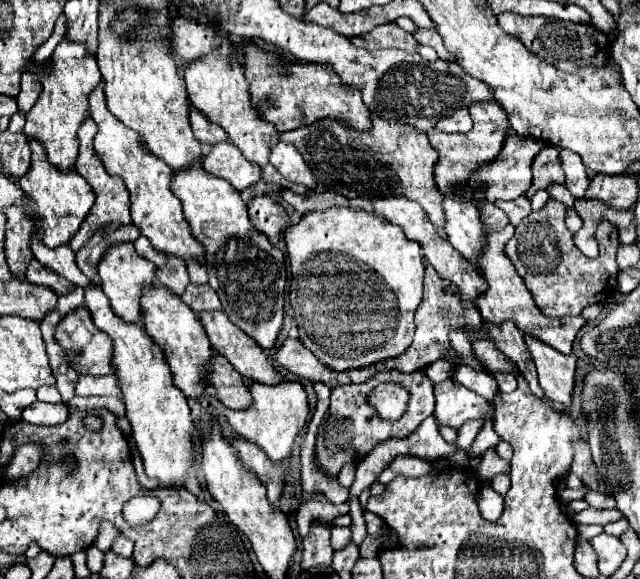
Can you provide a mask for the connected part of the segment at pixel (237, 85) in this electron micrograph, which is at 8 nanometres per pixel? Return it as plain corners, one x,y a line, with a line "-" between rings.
224,41
224,45
220,49
216,49
216,53
202,57
200,61
188,65
184,79
186,79
186,91
188,91
190,103
196,109
204,111
210,121
218,123
226,131
228,141
234,143
248,161
254,161
260,165
264,183
282,185
284,189
296,187
296,185
284,181
284,177
280,177
280,173
268,161
272,147
280,141
278,139
280,133
276,131
276,127
272,123
268,123
260,117
256,105
250,101
248,83
244,79
244,67
238,61
234,61
234,51
230,49
228,41

